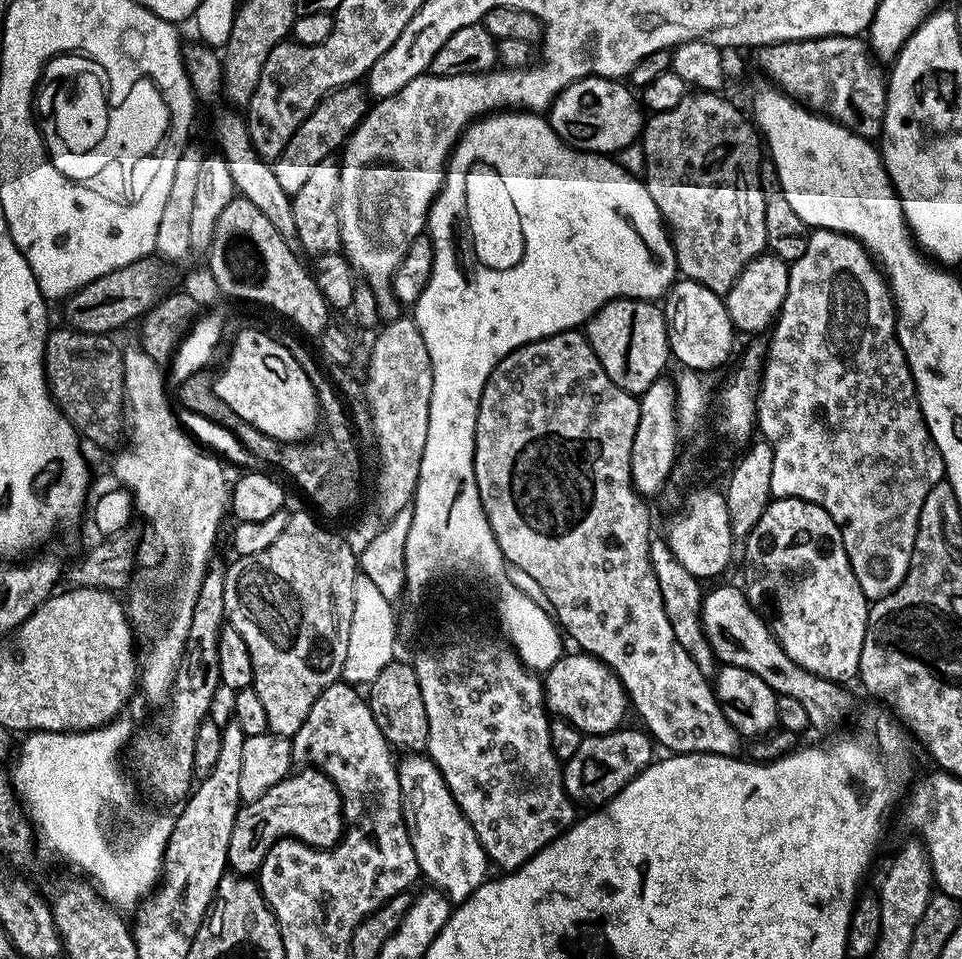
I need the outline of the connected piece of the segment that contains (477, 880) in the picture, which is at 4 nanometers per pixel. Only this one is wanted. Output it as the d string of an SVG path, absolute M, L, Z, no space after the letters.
M408 754L396 765L400 797L404 807L404 825L414 846L414 858L420 867L420 876L428 879L433 889L444 893L453 905L461 904L489 879L490 861L484 853L478 834L462 814L450 786L442 778L438 766L424 754Z

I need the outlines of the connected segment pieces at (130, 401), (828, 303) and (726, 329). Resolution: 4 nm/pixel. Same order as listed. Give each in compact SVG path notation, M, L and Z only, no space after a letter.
M139 346L125 347L123 353L126 432L129 437L132 435L132 441L128 448L121 447L115 453L116 476L121 480L117 481L132 493L135 515L139 519L141 516L152 531L148 549L144 552L145 568L140 566L135 569L132 582L126 589L126 611L138 645L139 691L144 691L150 703L163 705L172 695L172 683L180 663L184 661L190 618L194 618L194 602L198 602L198 590L202 590L204 575L213 563L212 547L216 544L224 512L226 516L230 508L230 480L224 477L224 468L219 464L221 461L181 427L177 413L173 406L168 405L168 396L164 393L161 365L156 364L154 358L150 358L150 354Z
M817 228L809 231L808 241L806 242L806 250L802 253L802 258L791 261L788 270L788 285L786 286L786 298L782 302L780 307L780 314L774 321L774 327L771 329L770 337L772 341L767 341L766 344L766 359L762 364L762 375L758 380L758 395L756 398L756 422L758 425L758 432L763 439L768 441L770 447L773 448L773 477L770 481L770 490L773 497L776 498L798 498L799 500L805 500L811 504L817 504L822 506L830 514L830 518L834 518L834 522L840 528L842 534L842 542L844 543L844 549L846 554L850 558L850 566L854 570L854 578L858 578L858 586L862 586L862 594L870 602L875 602L886 598L886 594L890 594L894 590L898 590L898 586L906 578L906 570L908 569L908 563L912 557L912 551L914 550L914 542L916 541L916 532L918 530L918 522L920 521L920 515L922 514L922 502L926 502L926 494L930 494L930 490L934 490L934 486L938 481L945 479L944 474L944 459L942 454L938 450L938 446L934 442L934 438L930 434L930 430L926 426L924 421L924 415L920 409L920 403L916 397L916 383L914 378L910 374L910 366L906 362L906 354L902 350L902 346L898 342L896 337L896 306L892 298L892 290L888 286L888 281L881 269L878 267L877 261L873 260L869 256L859 242L857 242L852 236L847 236L841 232L835 232L834 230L826 230L825 228Z
M677 279L676 283L668 289L667 299L676 300L666 312L668 322L668 351L671 359L676 360L685 369L711 373L711 368L724 364L732 352L732 336L734 329L732 319L728 313L727 303L722 299L721 293L706 290L693 280Z

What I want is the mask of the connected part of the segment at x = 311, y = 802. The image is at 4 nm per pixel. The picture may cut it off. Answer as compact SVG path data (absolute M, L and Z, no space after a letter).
M301 767L254 802L241 805L227 847L229 869L237 875L259 873L270 846L279 839L297 839L312 848L332 848L339 844L345 827L340 792L332 780L317 767Z

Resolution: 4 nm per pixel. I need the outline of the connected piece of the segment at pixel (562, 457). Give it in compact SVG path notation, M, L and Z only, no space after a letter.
M583 331L559 332L553 336L524 344L521 348L515 348L506 359L498 362L478 402L478 422L474 442L474 478L478 482L478 494L482 498L486 518L494 530L494 538L502 550L505 561L511 567L513 564L518 571L525 572L540 587L539 595L554 613L554 619L566 633L567 639L571 643L573 640L579 651L595 656L597 660L607 664L616 673L628 695L631 711L640 715L639 723L643 725L653 741L659 747L661 744L662 747L668 748L664 750L672 754L689 752L690 754L734 756L742 748L741 734L738 730L734 730L734 726L730 726L726 714L722 714L709 677L704 676L702 671L698 670L694 659L675 638L674 629L667 617L666 608L663 606L658 578L655 577L652 569L650 544L654 531L652 531L652 516L648 513L649 501L636 491L630 474L630 456L631 451L634 450L634 432L638 430L639 417L639 399L633 393L619 388L606 374L606 370L602 370L602 362L598 362L588 337Z

